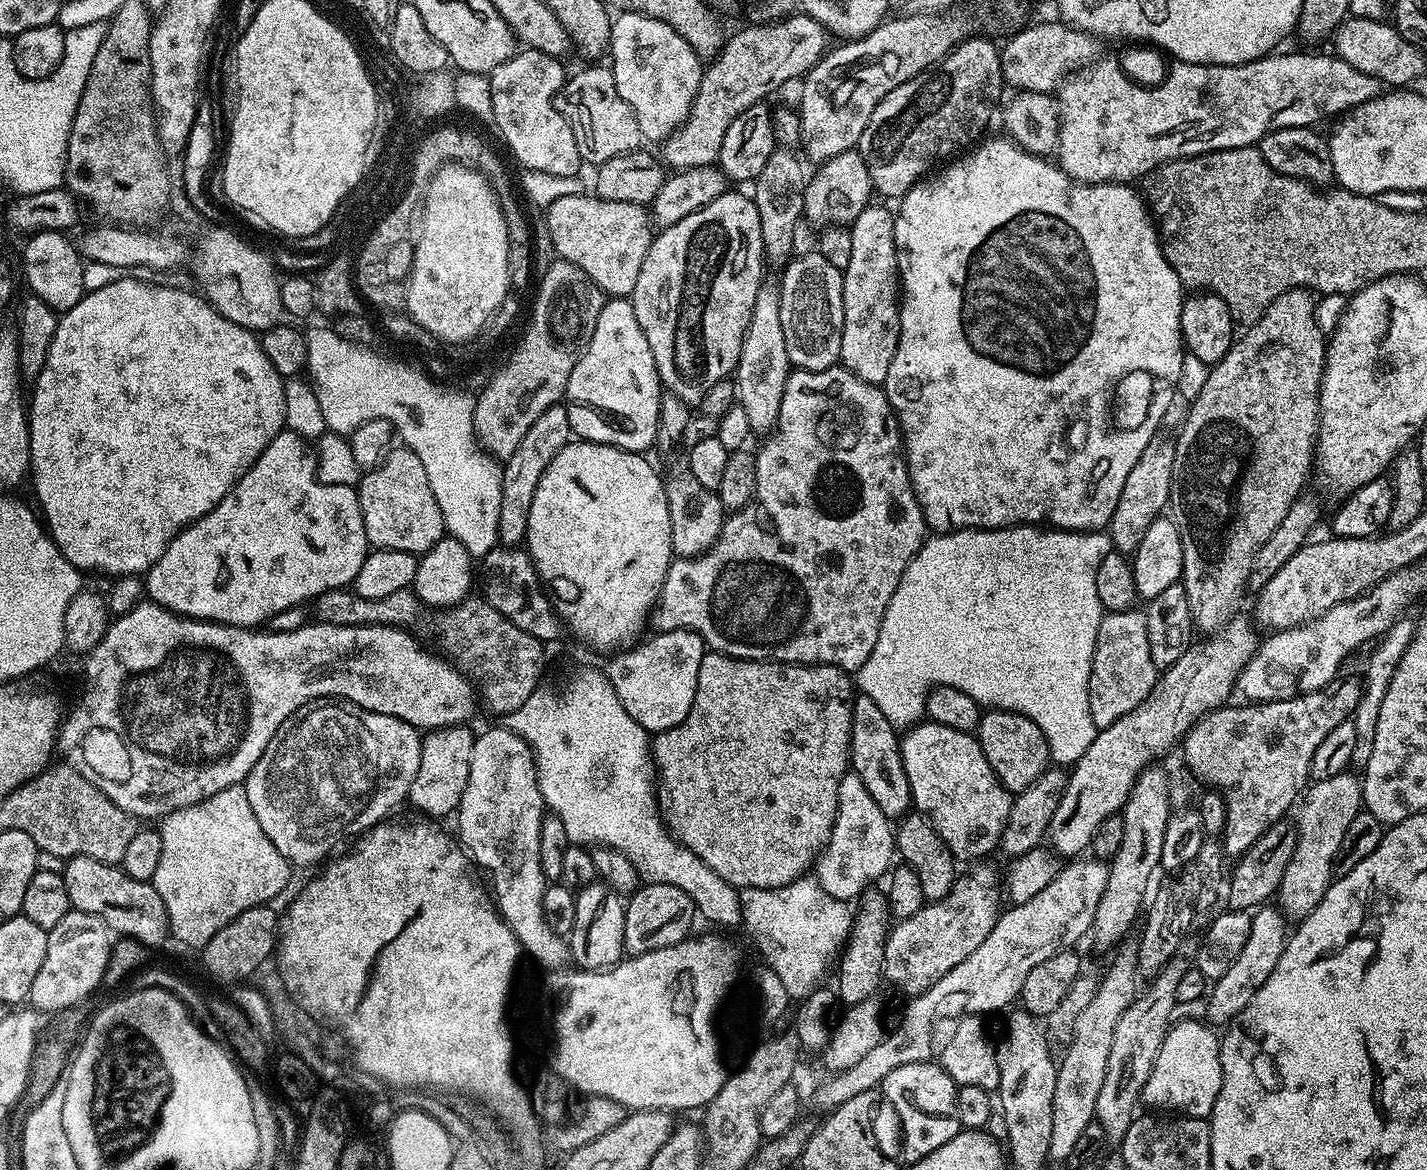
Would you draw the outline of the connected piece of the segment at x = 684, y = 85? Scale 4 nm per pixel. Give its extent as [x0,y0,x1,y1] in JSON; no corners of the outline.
[610,12,702,141]

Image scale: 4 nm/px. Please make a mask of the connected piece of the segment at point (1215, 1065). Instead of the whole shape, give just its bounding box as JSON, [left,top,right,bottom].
[1142,1019,1222,1118]

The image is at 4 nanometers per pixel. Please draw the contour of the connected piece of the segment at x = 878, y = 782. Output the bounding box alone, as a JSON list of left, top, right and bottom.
[850,694,913,822]

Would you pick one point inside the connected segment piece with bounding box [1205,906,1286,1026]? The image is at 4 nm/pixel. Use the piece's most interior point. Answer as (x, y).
(1228, 995)

